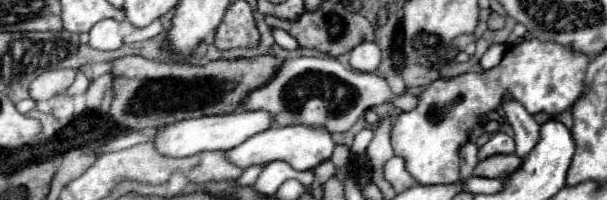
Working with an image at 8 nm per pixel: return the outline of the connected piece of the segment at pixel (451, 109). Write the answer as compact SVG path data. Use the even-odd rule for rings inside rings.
M536 38L524 40L518 46L512 46L506 50L502 62L494 66L492 70L482 72L466 72L454 78L436 78L426 86L424 92L418 94L418 104L414 110L402 112L394 124L392 124L392 148L396 156L402 156L406 160L406 170L416 178L418 184L452 184L460 178L460 148L464 142L470 140L470 132L476 126L484 126L488 120L488 114L492 114L498 106L502 106L504 100L516 100L520 102L530 114L546 112L546 114L560 114L578 100L584 88L584 74L588 68L588 56L574 54L566 46L554 44L554 42L540 42Z

